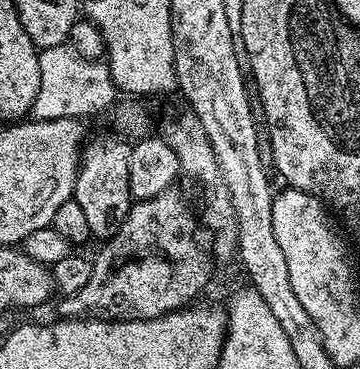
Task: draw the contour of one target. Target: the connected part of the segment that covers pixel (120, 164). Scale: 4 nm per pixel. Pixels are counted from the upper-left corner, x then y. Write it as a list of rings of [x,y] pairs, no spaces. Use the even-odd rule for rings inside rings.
[[[100,134],[97,138],[89,137],[85,141],[80,171],[76,177],[74,201],[82,208],[86,221],[90,223],[92,238],[96,240],[109,240],[115,237],[134,201],[130,192],[128,163],[132,148],[123,137],[112,134]]]

